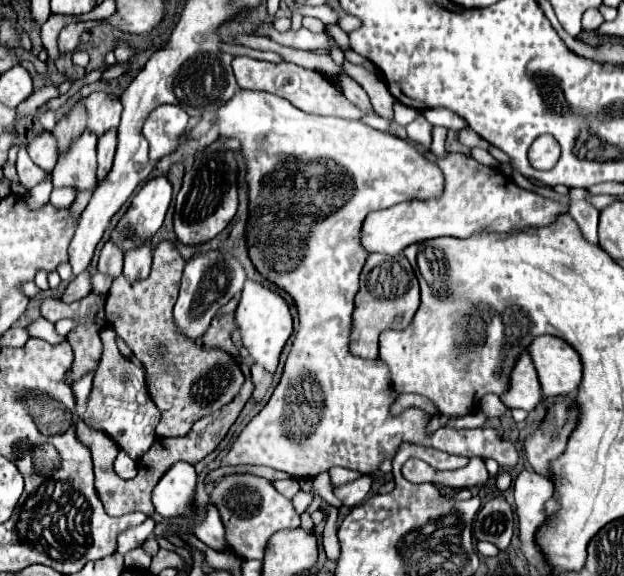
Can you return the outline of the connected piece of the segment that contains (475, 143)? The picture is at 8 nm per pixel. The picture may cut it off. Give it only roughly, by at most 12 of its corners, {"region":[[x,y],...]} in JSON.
{"region":[[470,127],[458,133],[458,143],[468,149],[480,147],[488,150],[490,146],[478,137]]}

